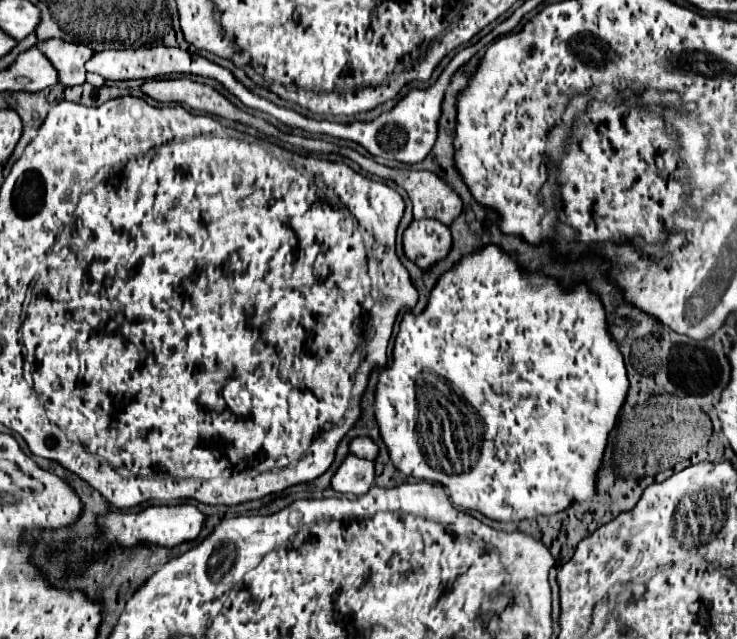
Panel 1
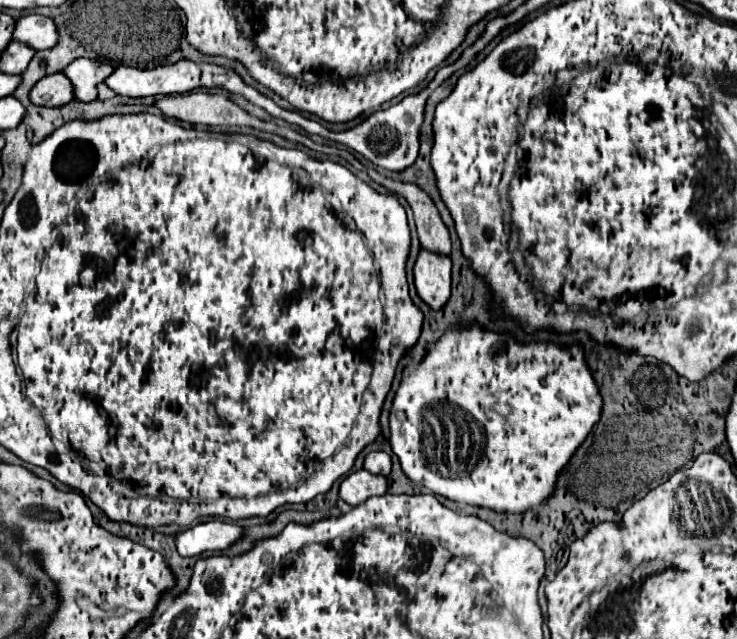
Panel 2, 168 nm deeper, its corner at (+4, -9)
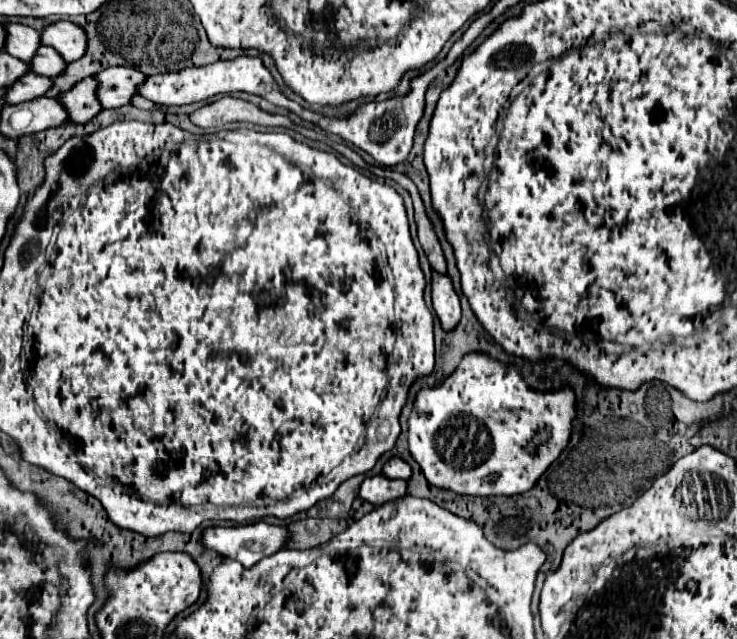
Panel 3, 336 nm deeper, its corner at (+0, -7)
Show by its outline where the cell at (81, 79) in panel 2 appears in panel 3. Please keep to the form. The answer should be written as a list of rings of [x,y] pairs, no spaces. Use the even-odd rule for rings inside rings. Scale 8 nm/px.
[[[106,67],[100,73],[92,75],[98,83],[96,97],[102,107],[120,107],[128,105],[130,97],[136,93],[136,85],[144,81],[144,73],[132,67]]]

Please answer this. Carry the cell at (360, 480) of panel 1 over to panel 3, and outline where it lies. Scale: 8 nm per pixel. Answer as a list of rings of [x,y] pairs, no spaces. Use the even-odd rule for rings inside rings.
[[[384,475],[366,477],[364,483],[360,485],[360,491],[358,491],[358,495],[372,505],[382,505],[384,501],[390,501],[390,499],[400,497],[404,493],[406,493],[406,481],[388,479]]]

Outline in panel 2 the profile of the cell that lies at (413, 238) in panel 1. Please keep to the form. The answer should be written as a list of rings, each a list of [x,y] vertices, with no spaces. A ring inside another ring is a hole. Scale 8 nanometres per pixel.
[[[420,251],[414,265],[414,283],[420,299],[430,305],[430,309],[442,309],[450,299],[450,257]]]

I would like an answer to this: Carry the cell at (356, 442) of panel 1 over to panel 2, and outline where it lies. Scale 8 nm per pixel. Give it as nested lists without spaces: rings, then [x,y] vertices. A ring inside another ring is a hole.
[[[376,451],[376,453],[370,453],[364,461],[364,469],[374,473],[374,475],[384,475],[388,477],[390,471],[392,471],[392,459],[388,453],[382,453],[382,451]]]

